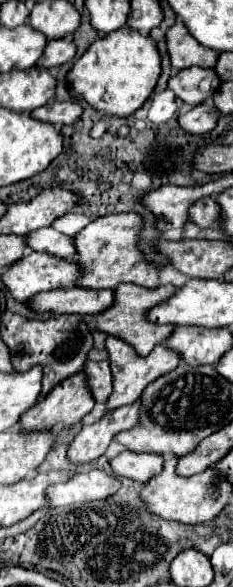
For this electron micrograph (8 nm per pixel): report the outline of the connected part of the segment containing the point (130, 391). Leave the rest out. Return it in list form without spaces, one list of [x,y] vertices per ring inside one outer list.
[[[111,336],[105,340],[105,348],[109,352],[109,366],[111,366],[111,374],[113,374],[113,392],[111,392],[111,396],[109,396],[107,404],[105,404],[105,412],[111,412],[111,410],[127,406],[127,404],[133,404],[135,400],[139,400],[143,388],[147,384],[151,384],[151,380],[157,380],[159,376],[167,374],[171,368],[177,368],[177,364],[181,362],[179,354],[171,352],[163,344],[155,346],[151,350],[151,354],[145,356],[145,358],[135,356],[135,350],[129,344],[123,344],[119,340],[111,340]]]

